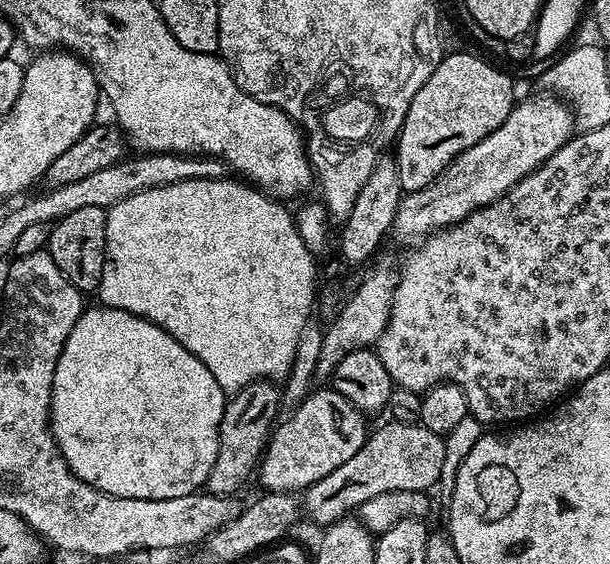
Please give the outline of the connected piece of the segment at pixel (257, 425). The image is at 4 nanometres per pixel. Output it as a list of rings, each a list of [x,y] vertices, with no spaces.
[[[270,379],[248,383],[227,400],[218,432],[216,463],[212,463],[212,471],[208,471],[205,492],[234,495],[249,475],[251,477],[279,420],[278,411],[282,408],[281,388]]]

